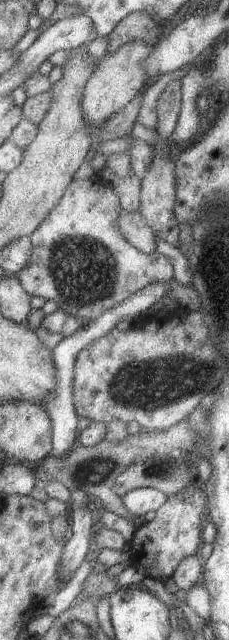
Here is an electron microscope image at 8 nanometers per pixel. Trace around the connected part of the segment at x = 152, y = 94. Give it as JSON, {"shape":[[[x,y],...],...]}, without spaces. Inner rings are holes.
{"shape":[[[192,64],[159,75],[158,79],[142,94],[136,121],[145,124],[145,128],[150,128],[155,131],[158,125],[156,115],[157,99],[159,98],[161,91],[164,89],[164,86],[169,84],[171,79],[179,80],[179,78],[181,78],[191,67]]]}

